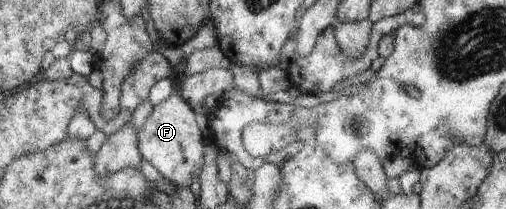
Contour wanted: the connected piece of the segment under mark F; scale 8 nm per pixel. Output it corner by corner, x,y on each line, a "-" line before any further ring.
174,90
167,100
154,107
138,137
142,157
163,176
166,186
189,186
193,175
200,177
206,157
205,143
210,139
201,135
195,111
179,91

